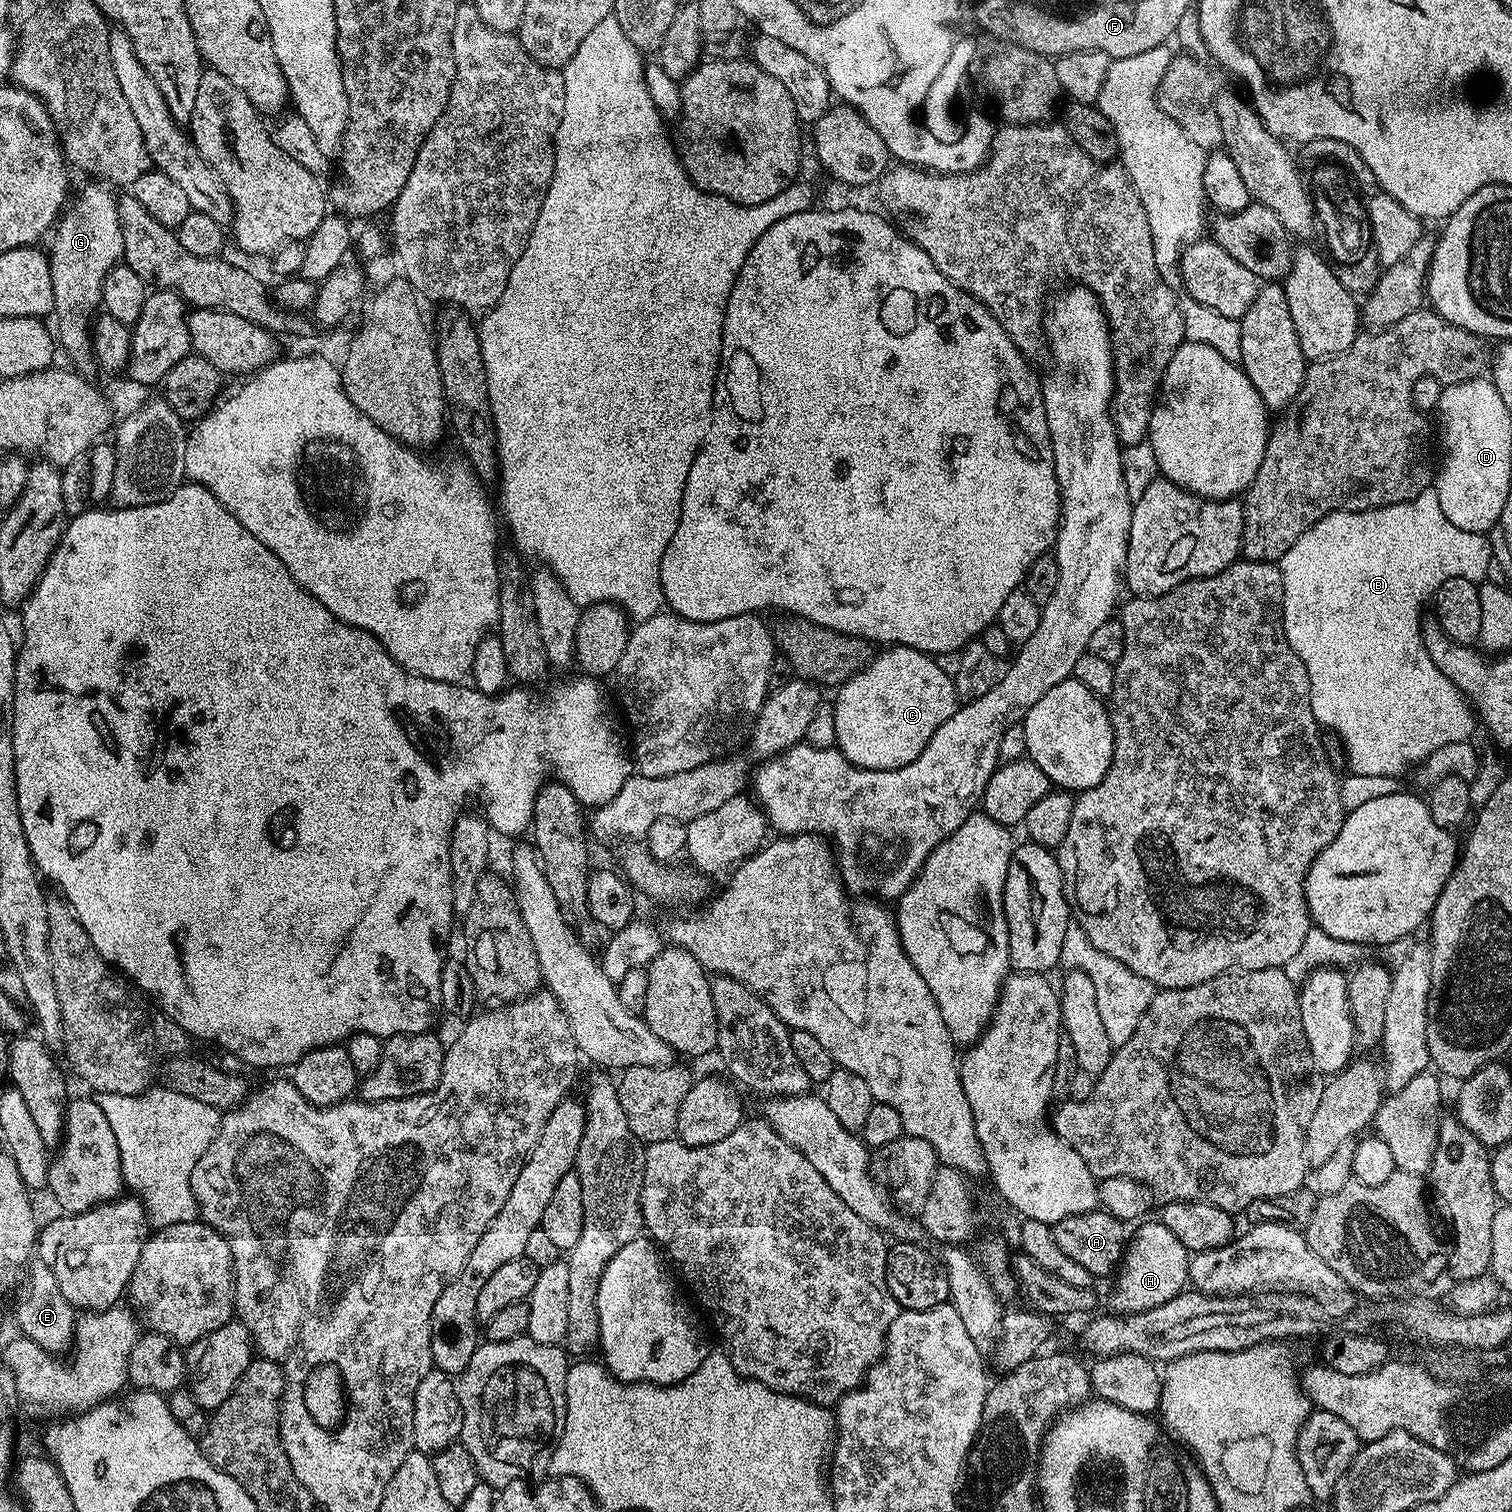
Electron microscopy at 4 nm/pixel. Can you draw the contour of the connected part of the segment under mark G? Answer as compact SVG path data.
M88 182L84 189L63 209L54 228L48 269L52 275L54 332L58 344L73 360L81 373L91 373L92 325L102 304L102 286L110 269L124 259L122 226L118 218L117 193L107 183Z

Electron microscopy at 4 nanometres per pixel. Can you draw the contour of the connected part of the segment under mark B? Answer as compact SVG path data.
M1429 486L1422 494L1418 494L1413 500L1407 500L1401 504L1391 504L1385 508L1371 508L1365 512L1332 512L1326 518L1322 518L1278 562L1282 582L1284 583L1284 629L1286 638L1302 658L1302 666L1306 666L1306 674L1310 674L1310 706L1314 710L1314 718L1321 729L1333 728L1338 739L1344 743L1344 752L1348 755L1348 768L1356 776L1396 776L1404 772L1408 767L1419 766L1421 762L1434 750L1442 746L1450 746L1450 742L1471 741L1472 731L1478 728L1478 720L1474 715L1474 709L1468 699L1460 693L1460 688L1430 662L1430 654L1426 654L1426 646L1422 642L1420 622L1425 611L1424 603L1431 601L1436 591L1450 578L1466 578L1477 582L1493 567L1491 547L1487 539L1479 532L1467 532L1458 530L1446 514L1442 514L1442 505L1438 502L1438 494L1435 487Z

